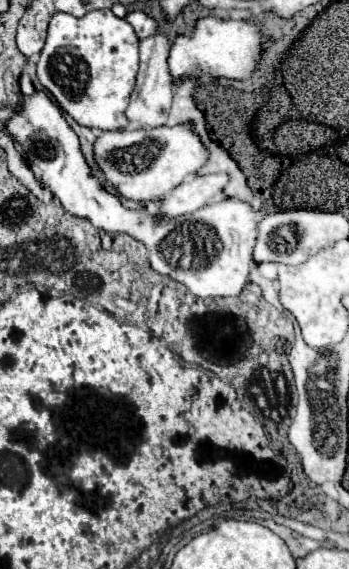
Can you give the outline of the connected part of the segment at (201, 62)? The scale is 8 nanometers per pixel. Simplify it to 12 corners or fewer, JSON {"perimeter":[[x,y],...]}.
{"perimeter":[[204,17],[172,41],[174,79],[250,79],[268,47],[244,19]]}

